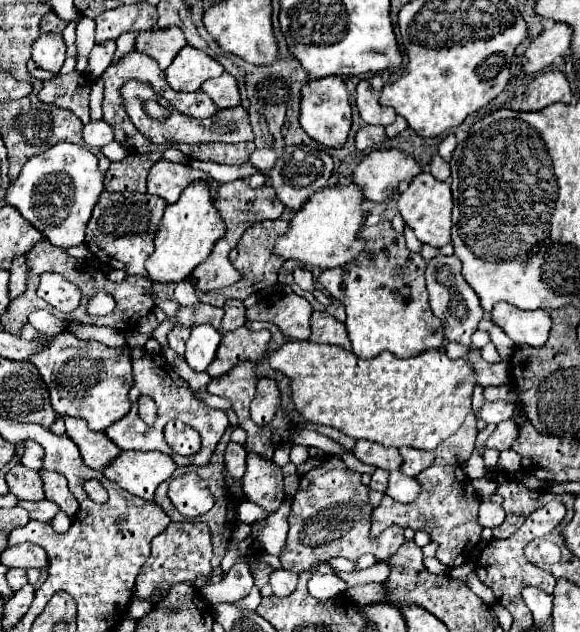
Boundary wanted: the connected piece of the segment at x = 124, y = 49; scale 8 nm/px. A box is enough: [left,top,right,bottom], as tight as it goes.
[112,34,136,64]

